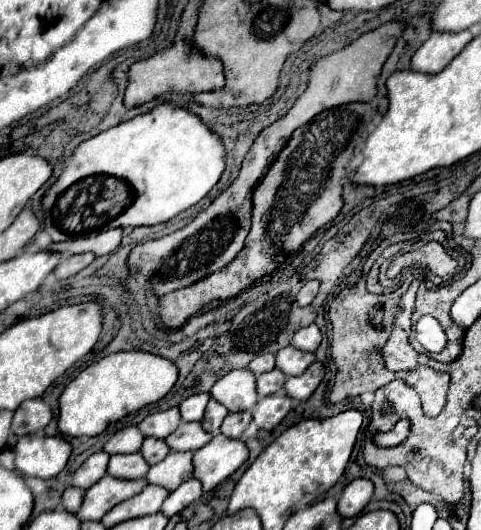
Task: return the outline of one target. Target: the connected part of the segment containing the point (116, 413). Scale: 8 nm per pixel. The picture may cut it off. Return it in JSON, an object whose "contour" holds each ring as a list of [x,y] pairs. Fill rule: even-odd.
{"contour":[[[119,351],[111,353],[97,363],[83,369],[59,397],[57,429],[65,437],[95,437],[103,433],[109,423],[123,419],[129,413],[143,409],[149,403],[163,399],[177,381],[177,367],[145,351]]]}

